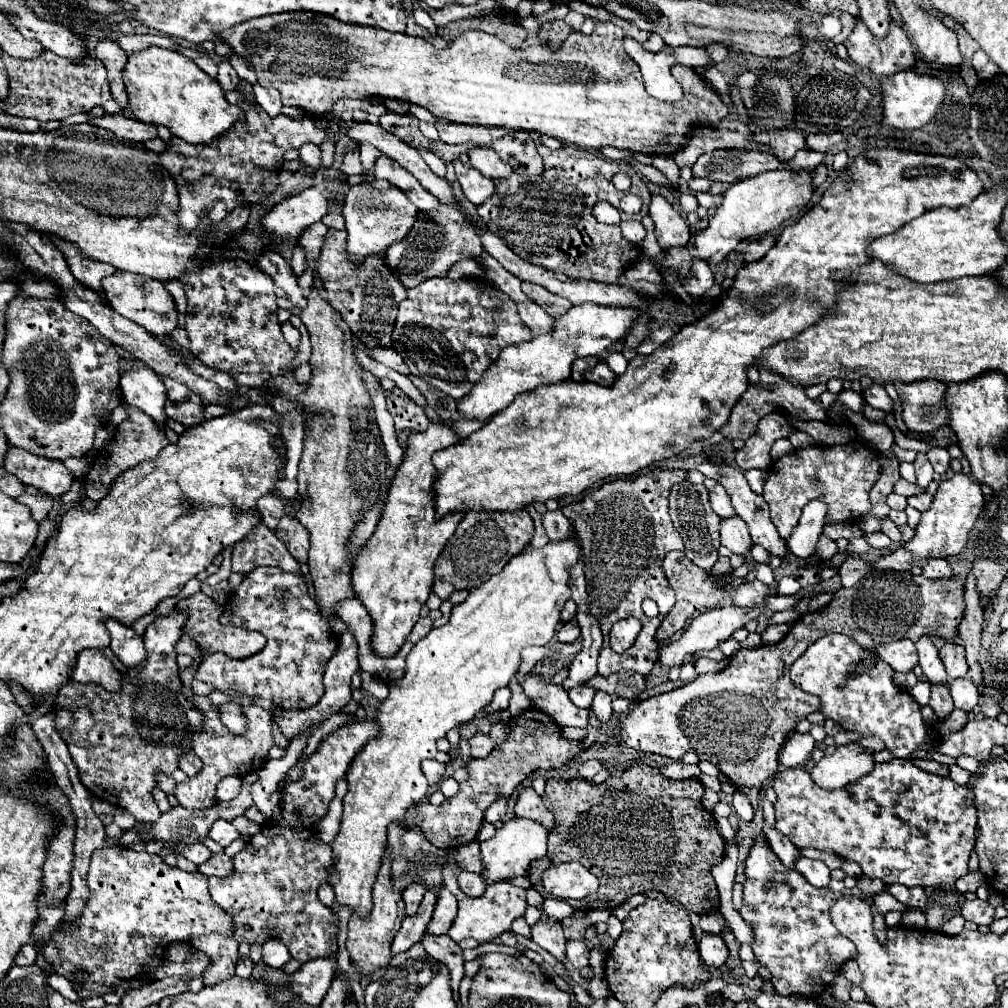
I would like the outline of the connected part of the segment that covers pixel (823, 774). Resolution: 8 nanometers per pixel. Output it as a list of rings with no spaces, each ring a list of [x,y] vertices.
[[[854,742],[838,746],[834,754],[824,756],[820,762],[816,762],[814,768],[810,770],[810,776],[820,788],[836,790],[868,774],[872,768],[874,768],[872,752],[860,748]]]

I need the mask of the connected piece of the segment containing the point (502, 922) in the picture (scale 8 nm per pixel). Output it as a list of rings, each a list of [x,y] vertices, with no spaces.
[[[500,880],[500,884],[490,884],[490,888],[486,888],[484,896],[480,896],[480,898],[470,898],[460,890],[456,890],[454,894],[458,896],[458,916],[448,930],[448,936],[454,942],[460,942],[464,938],[474,938],[480,944],[488,942],[492,938],[500,936],[502,932],[510,930],[512,920],[520,918],[528,906],[526,904],[526,890],[516,888],[514,884],[504,882],[504,880]]]

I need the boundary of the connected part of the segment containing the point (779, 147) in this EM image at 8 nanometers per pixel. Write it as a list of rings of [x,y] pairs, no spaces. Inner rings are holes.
[[[794,128],[760,130],[758,134],[754,134],[754,140],[768,144],[772,148],[772,154],[780,160],[790,160],[798,150],[806,148],[806,136]]]

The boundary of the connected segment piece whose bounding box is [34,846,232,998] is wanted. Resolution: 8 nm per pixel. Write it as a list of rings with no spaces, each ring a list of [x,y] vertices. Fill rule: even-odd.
[[[98,848],[94,852],[88,872],[88,888],[90,898],[82,916],[78,916],[78,924],[74,930],[64,930],[58,926],[48,942],[34,944],[36,952],[46,960],[54,974],[68,978],[80,998],[104,996],[108,992],[116,992],[114,982],[126,982],[142,972],[152,972],[156,964],[162,962],[164,946],[170,942],[188,942],[194,934],[222,932],[228,934],[232,928],[232,918],[226,916],[218,908],[218,904],[210,898],[208,878],[200,872],[184,872],[180,868],[168,866],[160,856],[148,852],[136,852],[130,848]],[[74,974],[84,974],[84,982],[76,982]]]

